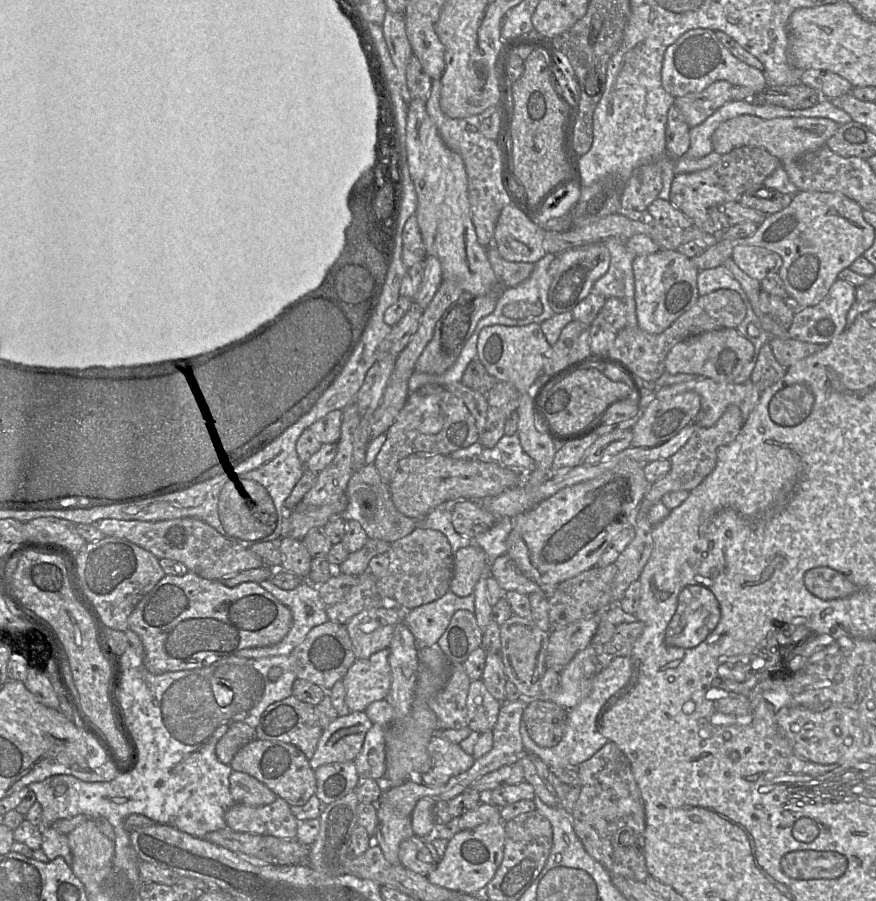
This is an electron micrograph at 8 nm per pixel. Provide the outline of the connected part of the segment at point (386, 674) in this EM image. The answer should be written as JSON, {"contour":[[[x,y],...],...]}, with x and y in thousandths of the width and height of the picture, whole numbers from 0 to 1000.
{"contour":[[[444,720],[418,731],[406,731],[392,751],[394,779],[401,790],[416,790],[426,779],[437,777],[446,761]]]}

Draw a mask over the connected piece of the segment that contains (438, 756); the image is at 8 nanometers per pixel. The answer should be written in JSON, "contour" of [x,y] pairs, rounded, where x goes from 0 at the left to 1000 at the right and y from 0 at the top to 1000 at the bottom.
{"contour":[[[494,816],[489,826],[493,845],[492,853],[482,859],[478,867],[491,873],[509,870],[516,862],[535,855],[542,846],[539,838],[502,816]]]}

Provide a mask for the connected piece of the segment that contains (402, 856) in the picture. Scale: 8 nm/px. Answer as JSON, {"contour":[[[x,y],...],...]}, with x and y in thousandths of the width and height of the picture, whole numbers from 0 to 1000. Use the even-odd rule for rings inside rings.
{"contour":[[[474,926],[458,935],[454,950],[462,963],[486,973],[503,953],[492,935]]]}

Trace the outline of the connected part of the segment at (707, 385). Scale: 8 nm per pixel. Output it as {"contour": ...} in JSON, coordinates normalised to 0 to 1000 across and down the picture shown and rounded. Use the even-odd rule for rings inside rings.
{"contour":[[[797,420],[755,430],[748,435],[747,441],[761,443],[784,434],[792,434],[800,441],[800,454],[791,467],[798,469],[798,473],[808,475],[821,466],[831,451],[845,451],[852,431],[847,425],[826,425],[811,420]]]}

